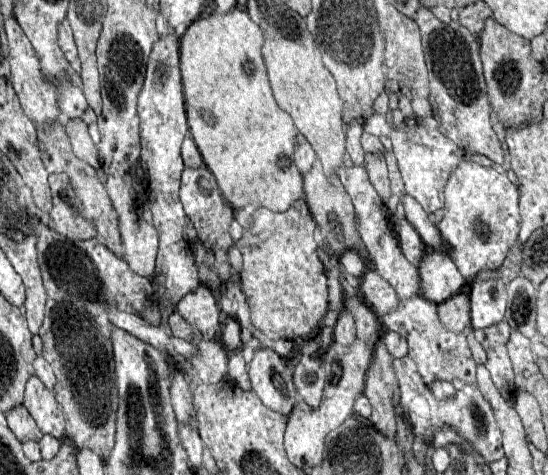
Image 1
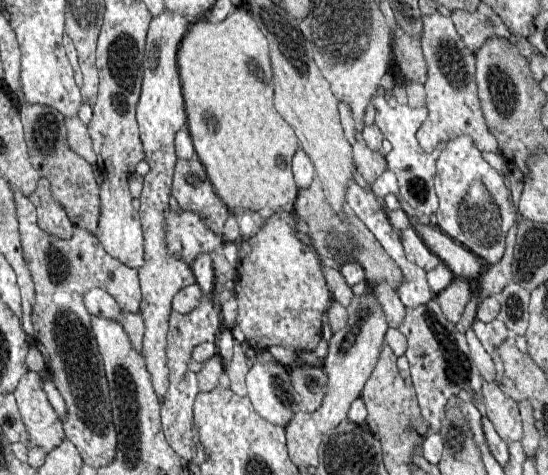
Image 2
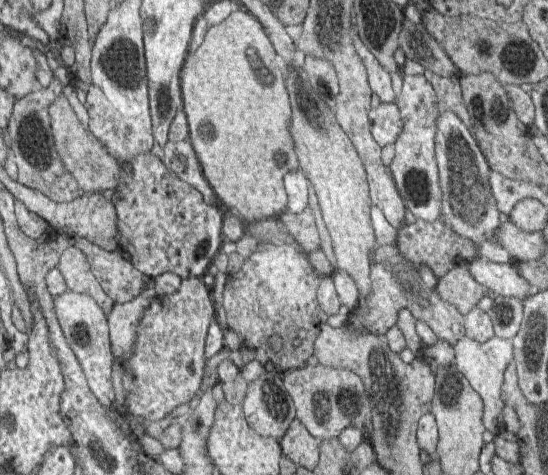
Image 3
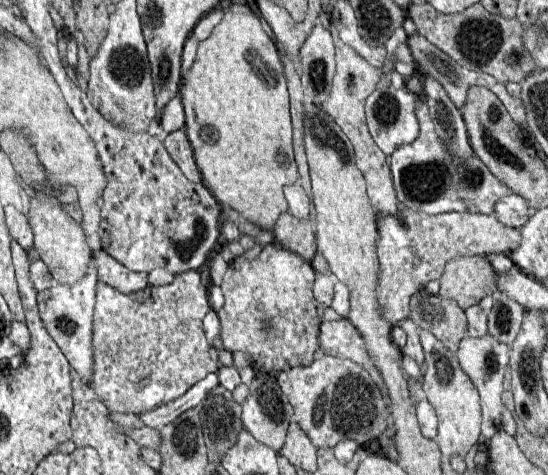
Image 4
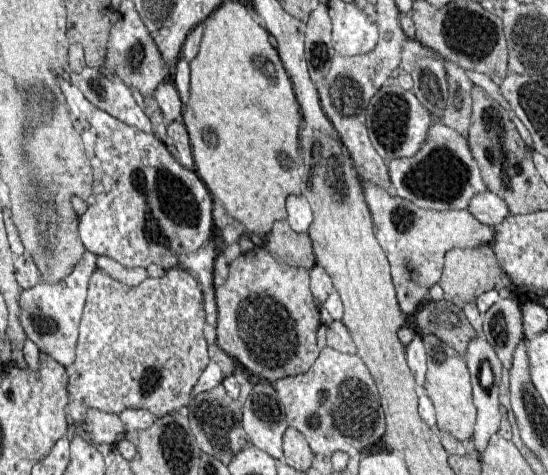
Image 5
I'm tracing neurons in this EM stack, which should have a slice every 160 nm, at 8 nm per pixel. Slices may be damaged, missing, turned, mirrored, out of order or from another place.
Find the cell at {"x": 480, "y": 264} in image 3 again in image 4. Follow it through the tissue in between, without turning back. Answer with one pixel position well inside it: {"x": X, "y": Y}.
{"x": 529, "y": 292}

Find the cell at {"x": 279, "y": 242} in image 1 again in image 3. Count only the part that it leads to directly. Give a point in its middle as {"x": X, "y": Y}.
{"x": 275, "y": 293}

